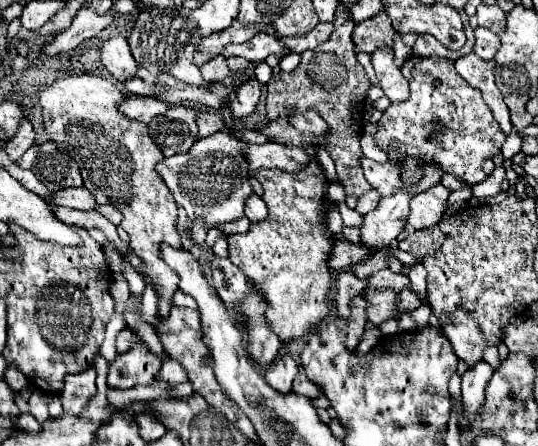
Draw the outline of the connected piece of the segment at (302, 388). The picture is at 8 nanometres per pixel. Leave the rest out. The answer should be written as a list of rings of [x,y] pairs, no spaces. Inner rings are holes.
[[[302,365],[298,367],[298,377],[296,377],[296,383],[294,383],[292,391],[294,391],[294,393],[300,393],[300,395],[306,395],[306,397],[310,397],[310,399],[322,395],[322,391],[320,391],[312,381],[308,381],[306,371],[304,371]]]

